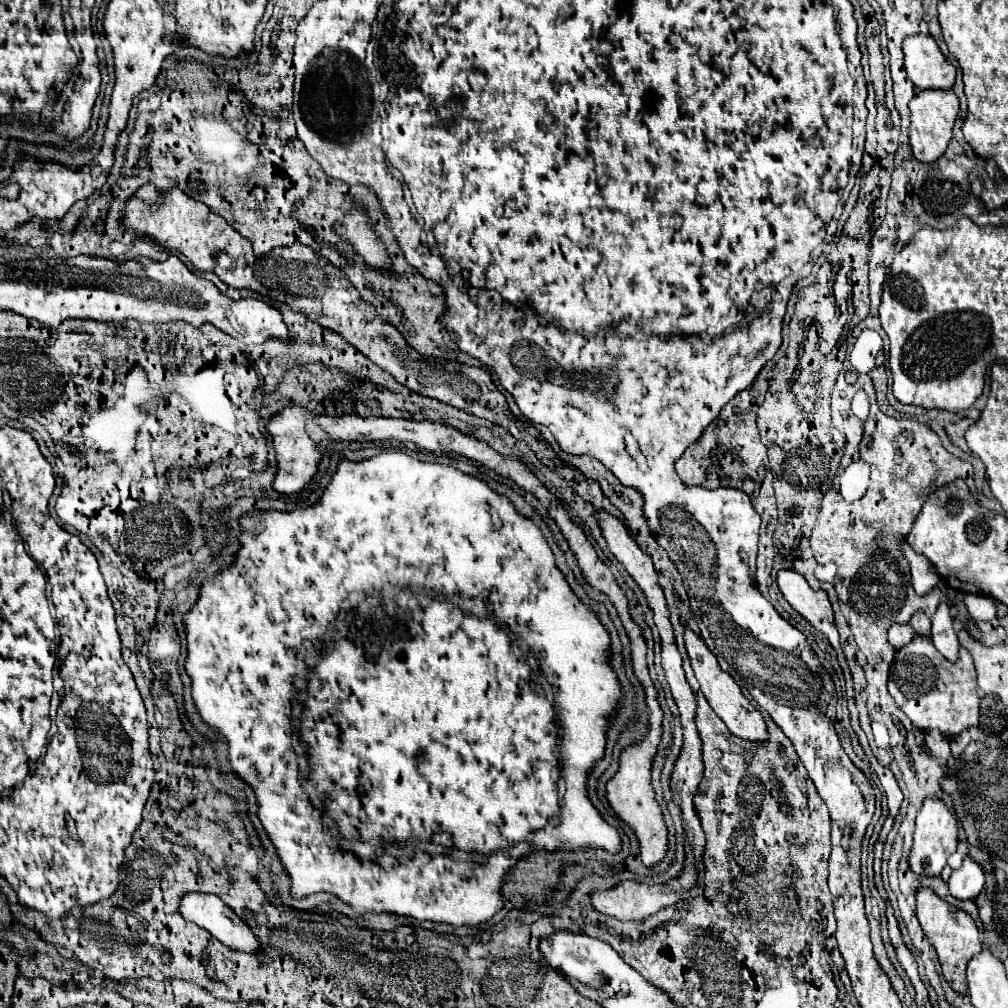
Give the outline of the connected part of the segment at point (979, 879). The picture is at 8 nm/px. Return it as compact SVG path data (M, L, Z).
M967 855L963 859L963 867L951 873L949 893L957 899L975 899L985 885L985 873L977 861Z

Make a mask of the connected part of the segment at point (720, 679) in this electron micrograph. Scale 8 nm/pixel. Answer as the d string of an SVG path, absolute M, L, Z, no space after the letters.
M685 627L683 639L685 639L685 649L689 653L695 677L697 677L697 681L701 685L701 691L703 691L707 703L711 705L711 709L723 719L723 723L729 727L729 731L733 735L737 735L745 741L765 741L767 739L767 729L765 729L765 721L763 721L761 713L743 697L743 693L741 693L739 685L733 681L733 677L719 667L715 655L707 649L703 639L697 633L693 633L689 627Z

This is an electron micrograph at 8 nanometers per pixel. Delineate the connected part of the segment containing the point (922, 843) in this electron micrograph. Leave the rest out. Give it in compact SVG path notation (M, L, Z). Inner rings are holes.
M939 797L923 801L923 807L917 813L917 827L913 837L913 851L909 855L911 871L919 875L941 875L941 869L947 865L947 857L957 849L957 817L945 807Z

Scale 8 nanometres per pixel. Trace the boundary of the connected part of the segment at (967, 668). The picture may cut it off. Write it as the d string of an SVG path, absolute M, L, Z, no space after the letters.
M915 635L911 643L895 653L889 669L889 695L905 711L911 723L921 729L937 729L945 737L957 737L969 727L979 723L979 691L977 691L977 671L971 653L961 647L959 659L955 663L947 661L925 635Z

